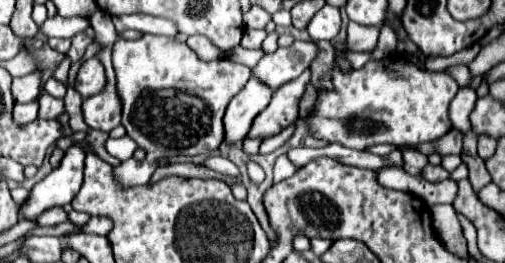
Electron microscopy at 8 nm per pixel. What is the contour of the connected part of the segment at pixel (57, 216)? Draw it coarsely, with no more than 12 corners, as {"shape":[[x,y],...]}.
{"shape":[[61,206],[49,208],[37,218],[39,226],[57,226],[67,220]]}

